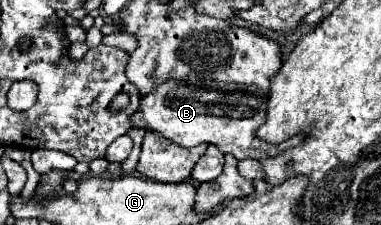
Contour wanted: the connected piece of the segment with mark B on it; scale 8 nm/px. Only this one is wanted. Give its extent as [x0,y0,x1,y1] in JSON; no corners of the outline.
[129,82,303,160]

